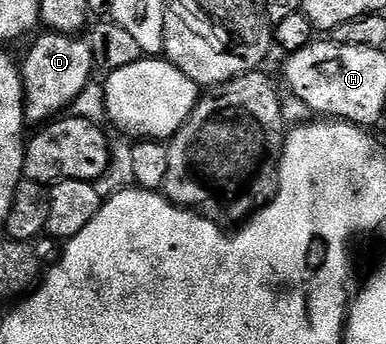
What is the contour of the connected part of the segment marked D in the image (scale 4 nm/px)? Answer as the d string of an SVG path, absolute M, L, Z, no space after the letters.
M44 31L44 34L29 47L28 54L20 65L20 80L24 82L24 116L29 122L31 120L40 121L39 123L51 122L57 115L63 114L60 112L67 105L68 108L75 106L78 95L82 95L82 91L93 80L92 69L97 68L96 60L92 54L91 44L82 38L80 35Z

